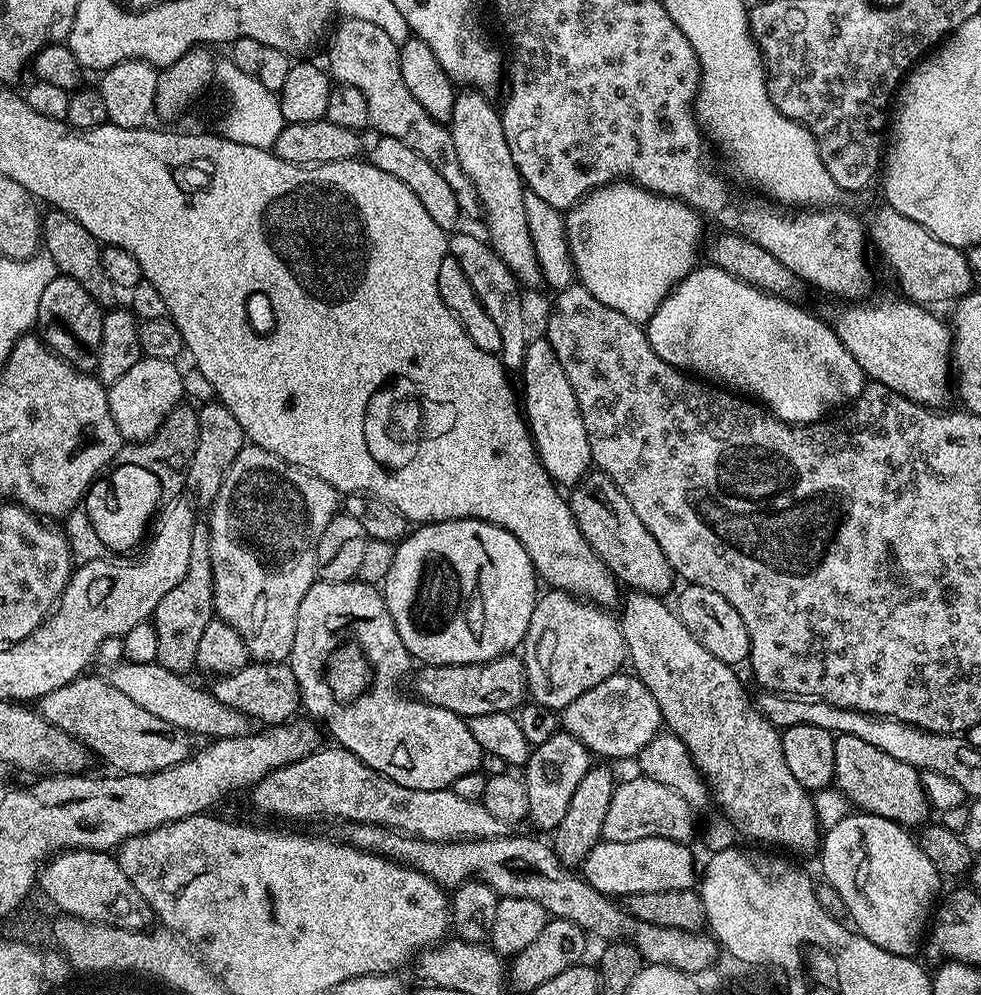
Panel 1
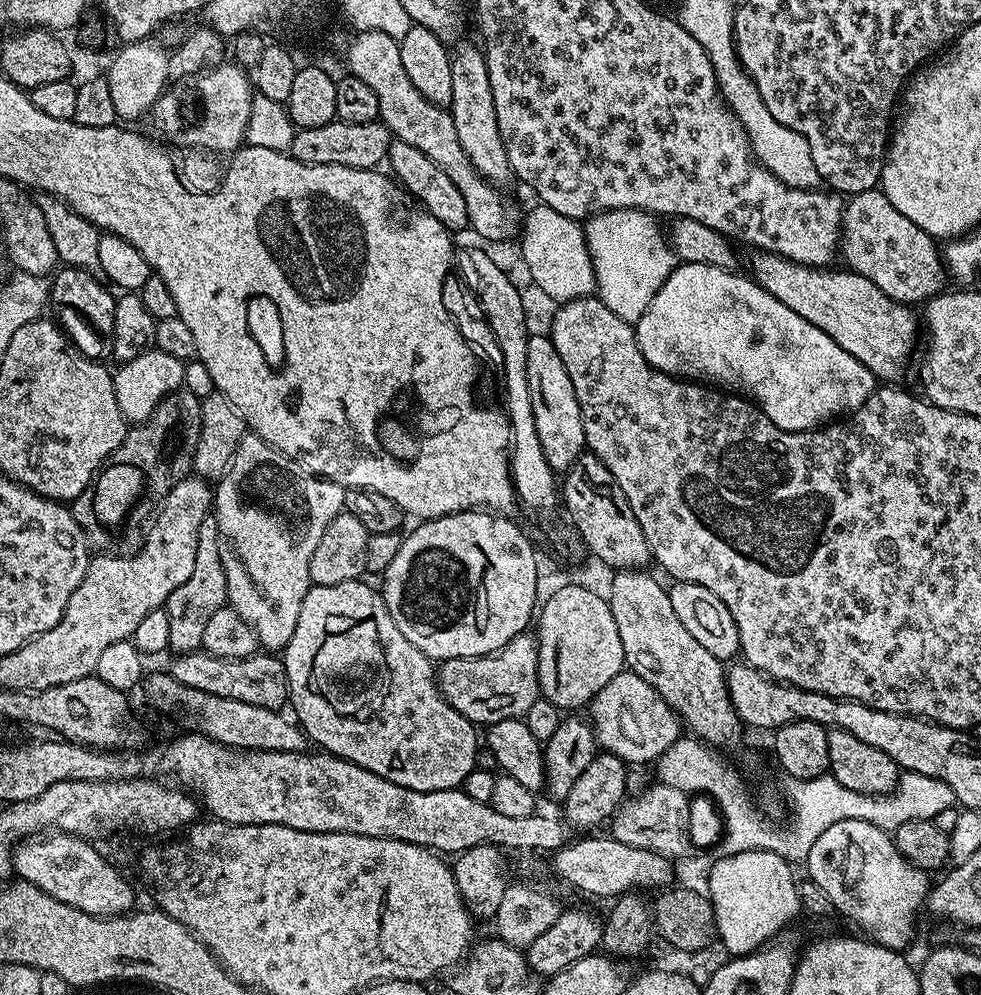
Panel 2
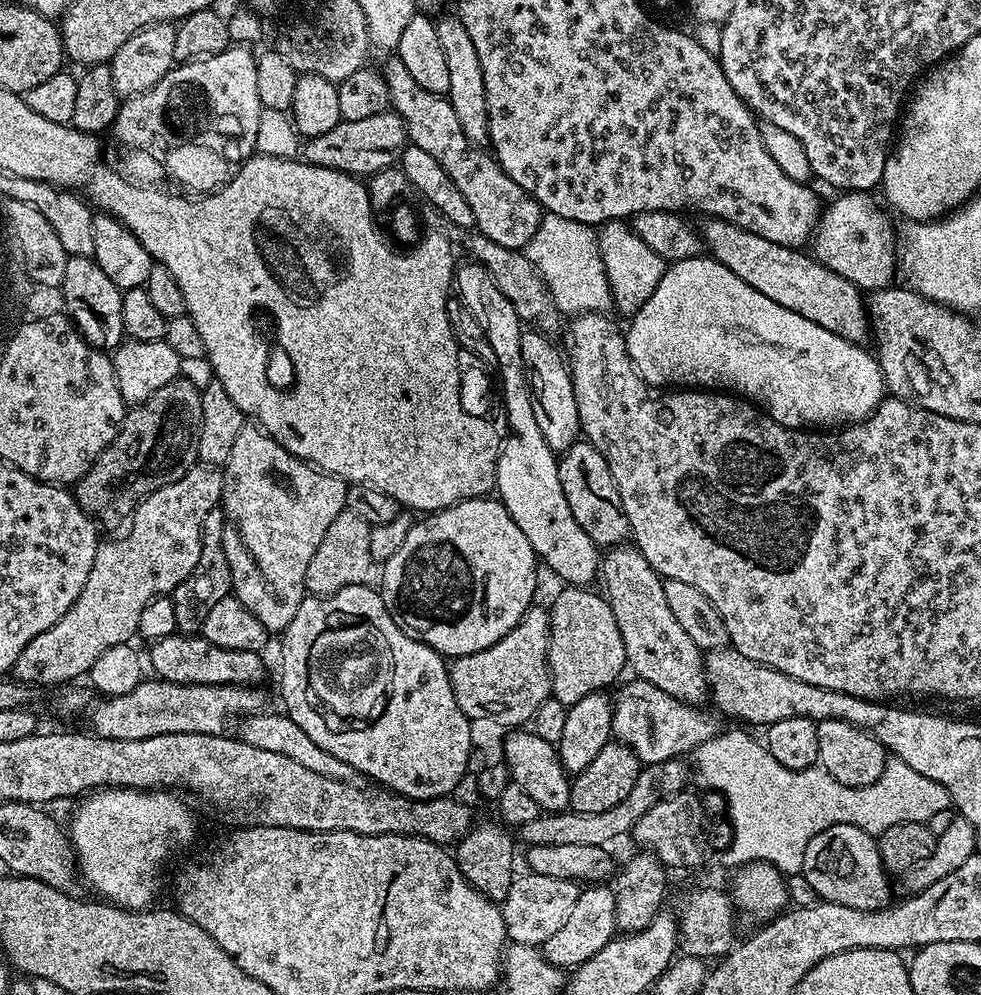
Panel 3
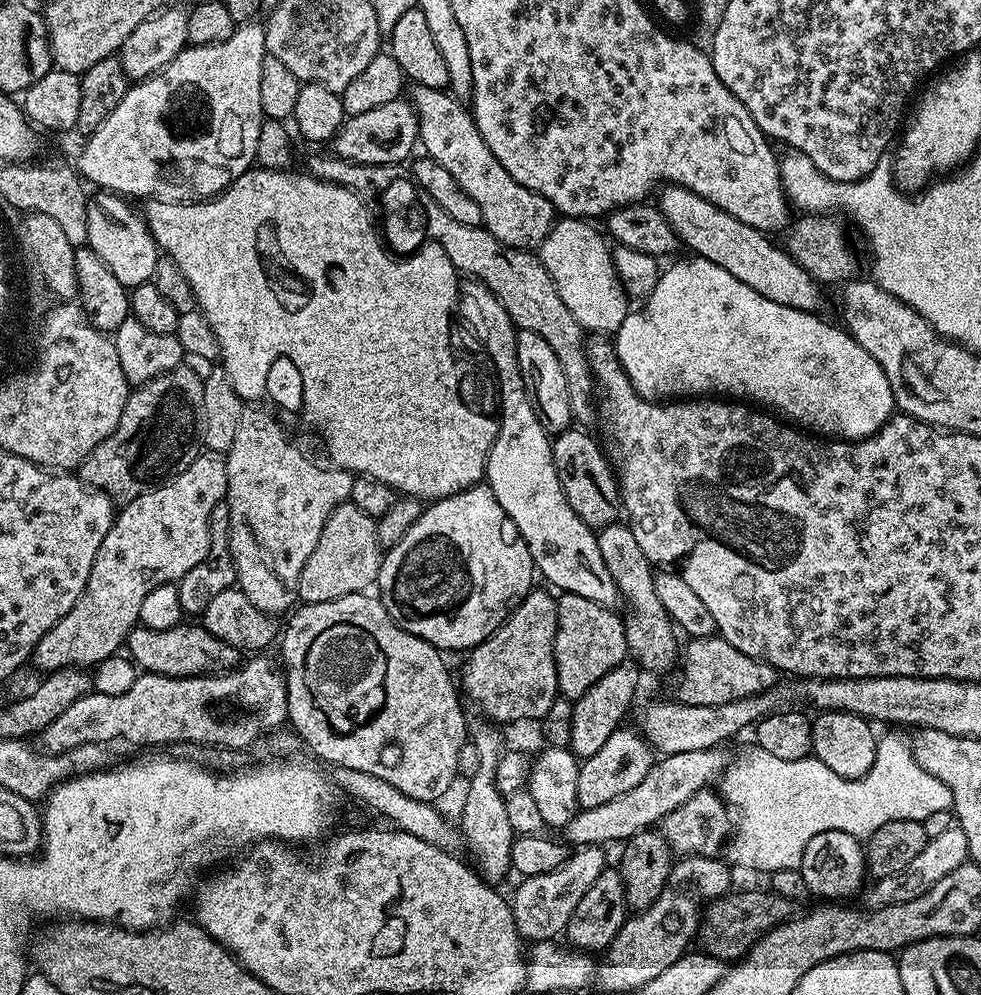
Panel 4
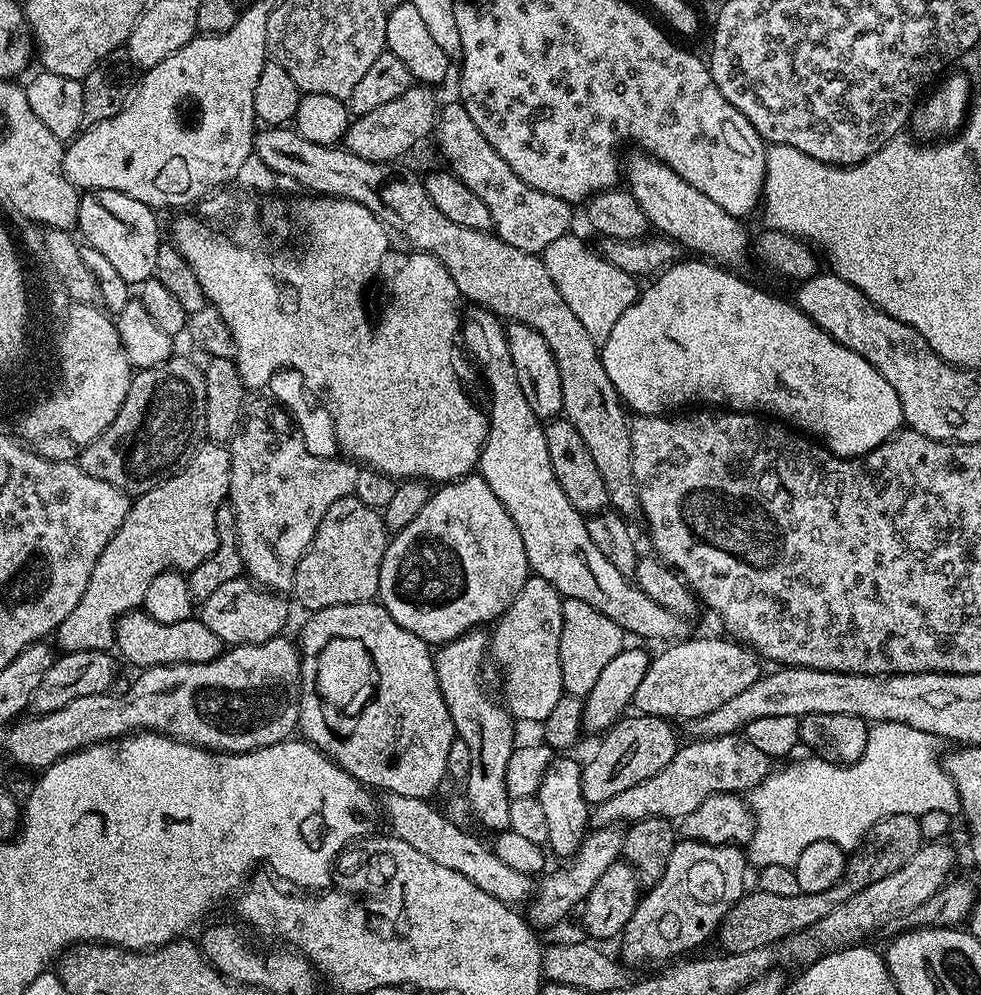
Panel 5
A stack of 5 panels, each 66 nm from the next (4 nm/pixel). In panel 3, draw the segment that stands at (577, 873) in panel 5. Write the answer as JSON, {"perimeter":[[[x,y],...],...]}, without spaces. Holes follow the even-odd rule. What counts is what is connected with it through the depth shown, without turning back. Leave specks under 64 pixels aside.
{"perimeter":[[[542,874],[517,875],[510,886],[510,894],[500,904],[500,913],[506,926],[508,940],[513,944],[540,948],[562,926],[566,926],[566,918],[574,911],[574,905],[582,891],[575,880],[562,878],[546,878]]]}

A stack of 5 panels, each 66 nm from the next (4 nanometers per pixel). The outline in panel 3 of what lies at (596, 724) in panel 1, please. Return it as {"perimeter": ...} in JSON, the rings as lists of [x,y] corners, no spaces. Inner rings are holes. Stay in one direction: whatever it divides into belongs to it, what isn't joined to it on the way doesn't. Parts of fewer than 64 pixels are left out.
{"perimeter":[[[639,678],[623,684],[619,685],[620,693],[615,693],[612,702],[612,734],[619,743],[634,750],[641,765],[687,757],[722,731],[722,724],[715,720],[717,717],[711,711],[703,712],[703,707],[687,704]]]}

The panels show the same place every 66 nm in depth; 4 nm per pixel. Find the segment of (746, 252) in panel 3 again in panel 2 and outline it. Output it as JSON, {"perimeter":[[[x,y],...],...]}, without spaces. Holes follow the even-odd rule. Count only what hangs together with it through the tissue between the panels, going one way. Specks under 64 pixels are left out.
{"perimeter":[[[756,250],[751,254],[753,255],[751,279],[761,284],[770,294],[774,294],[774,298],[778,298],[782,306],[790,306],[794,314],[806,318],[810,326],[818,326],[822,334],[830,334],[830,338],[834,338],[834,342],[838,342],[838,346],[842,346],[846,354],[858,358],[858,362],[862,362],[862,366],[866,366],[866,370],[870,370],[877,381],[899,381],[896,379],[903,374],[904,367],[907,366],[908,359],[911,358],[912,351],[916,348],[918,316],[917,313],[916,316],[912,313],[915,311],[911,307],[899,304],[897,300],[891,300],[889,296],[882,294],[882,290],[878,290],[878,286],[874,286],[874,282],[870,282],[870,278],[862,278],[857,272],[851,270],[832,272],[831,267],[811,268],[805,264],[782,258],[773,252]]]}

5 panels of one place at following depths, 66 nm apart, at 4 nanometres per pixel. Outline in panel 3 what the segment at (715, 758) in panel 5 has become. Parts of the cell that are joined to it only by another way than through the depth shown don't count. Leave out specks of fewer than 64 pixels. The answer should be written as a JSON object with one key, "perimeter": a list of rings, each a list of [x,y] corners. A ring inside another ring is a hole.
{"perimeter":[[[683,759],[667,760],[657,764],[645,764],[638,774],[638,782],[634,782],[634,790],[618,802],[618,806],[610,806],[610,810],[602,810],[598,814],[582,814],[565,810],[563,812],[544,812],[538,818],[522,825],[525,845],[528,846],[598,846],[603,848],[611,845],[611,840],[619,836],[627,837],[632,828],[658,802],[667,796],[676,796],[685,791],[684,784],[690,780],[690,768]]]}

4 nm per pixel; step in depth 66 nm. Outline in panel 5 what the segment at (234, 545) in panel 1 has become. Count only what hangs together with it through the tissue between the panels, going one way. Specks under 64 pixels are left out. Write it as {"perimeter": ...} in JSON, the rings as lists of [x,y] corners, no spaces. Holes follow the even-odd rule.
{"perimeter":[[[256,412],[245,415],[240,421],[240,429],[230,441],[230,486],[228,500],[236,515],[236,537],[240,547],[240,557],[244,572],[261,588],[277,594],[291,589],[302,554],[310,546],[318,530],[318,522],[326,518],[326,510],[338,502],[338,498],[354,493],[354,482],[358,482],[360,468],[344,458],[318,458],[306,450],[299,435],[284,436],[284,428],[272,416]]]}

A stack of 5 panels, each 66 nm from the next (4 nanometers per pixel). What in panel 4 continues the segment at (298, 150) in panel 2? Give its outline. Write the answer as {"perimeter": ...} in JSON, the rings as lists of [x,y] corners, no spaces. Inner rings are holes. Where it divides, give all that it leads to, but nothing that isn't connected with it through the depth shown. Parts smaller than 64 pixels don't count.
{"perimeter":[[[401,98],[347,117],[332,137],[330,147],[335,156],[355,164],[404,164],[413,155],[412,147],[417,147],[419,139],[416,111],[407,99]]]}

